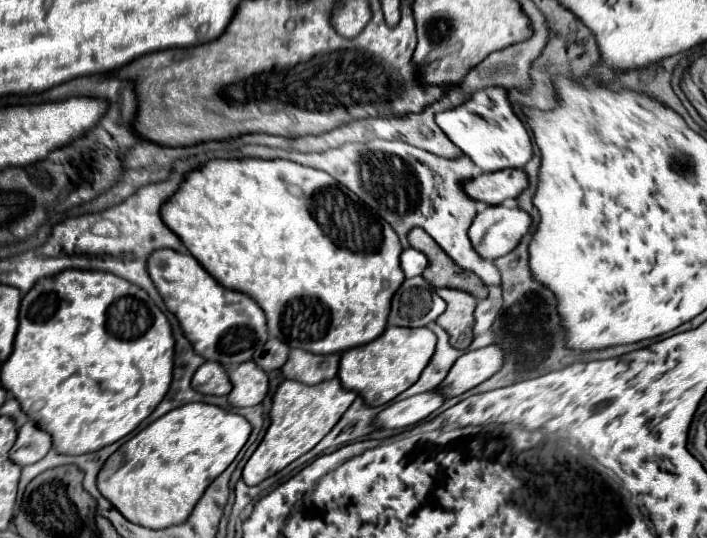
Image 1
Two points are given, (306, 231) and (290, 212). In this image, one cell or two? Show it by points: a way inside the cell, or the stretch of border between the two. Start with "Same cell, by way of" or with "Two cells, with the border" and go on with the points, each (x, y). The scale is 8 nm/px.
Same cell, by way of (311, 230)

